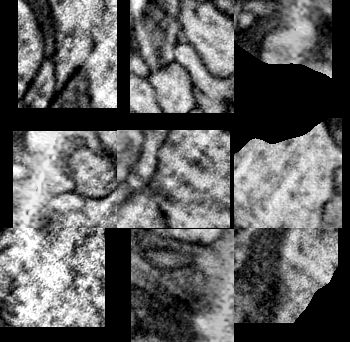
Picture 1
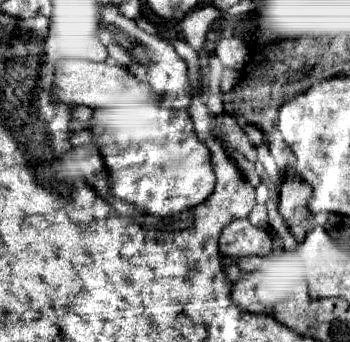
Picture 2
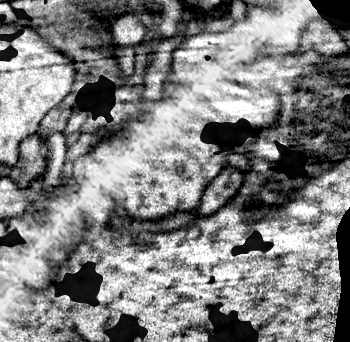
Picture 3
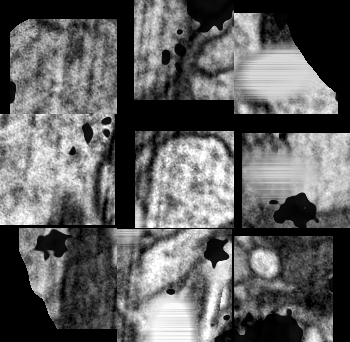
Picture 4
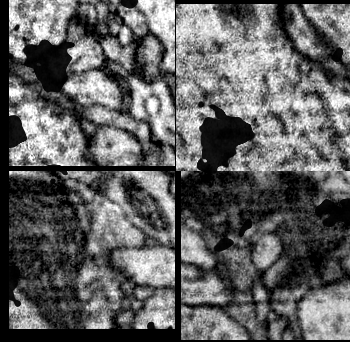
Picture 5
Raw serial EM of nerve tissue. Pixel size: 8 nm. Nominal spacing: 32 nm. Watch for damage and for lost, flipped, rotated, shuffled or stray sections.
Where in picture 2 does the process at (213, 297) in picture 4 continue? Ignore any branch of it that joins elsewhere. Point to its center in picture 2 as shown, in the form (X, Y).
(153, 60)

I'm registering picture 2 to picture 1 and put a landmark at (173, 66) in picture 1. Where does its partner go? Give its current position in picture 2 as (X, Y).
(98, 33)

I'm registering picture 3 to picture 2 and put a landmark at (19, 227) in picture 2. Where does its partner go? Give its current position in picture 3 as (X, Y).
(282, 264)

